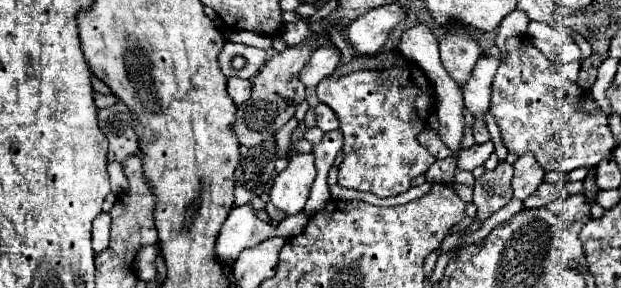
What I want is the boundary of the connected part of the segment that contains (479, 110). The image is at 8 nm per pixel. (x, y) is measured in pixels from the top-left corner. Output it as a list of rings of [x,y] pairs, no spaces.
[[[501,46],[501,56],[499,58],[483,56],[477,62],[477,66],[475,66],[475,70],[471,74],[471,80],[463,86],[465,106],[481,122],[485,122],[489,104],[491,104],[491,82],[493,82],[495,70],[497,70],[497,66],[499,66],[499,62],[501,62],[503,56],[505,56],[503,46]]]

